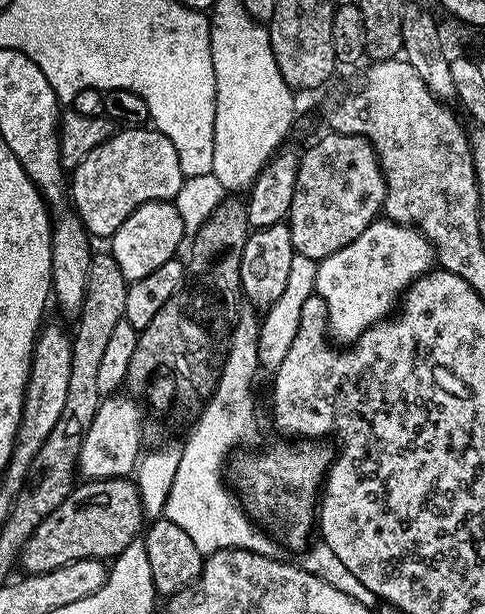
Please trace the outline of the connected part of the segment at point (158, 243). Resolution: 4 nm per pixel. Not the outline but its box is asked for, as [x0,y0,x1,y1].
[110,201,186,281]

